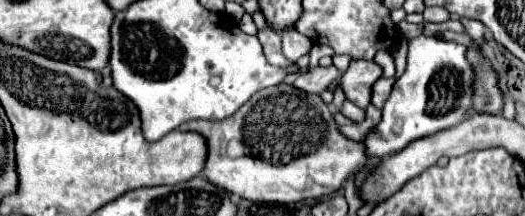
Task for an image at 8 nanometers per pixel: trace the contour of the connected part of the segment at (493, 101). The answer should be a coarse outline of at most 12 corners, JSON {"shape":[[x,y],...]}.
{"shape":[[469,49],[477,71],[473,109],[497,115],[503,99],[493,65],[485,53]]}

